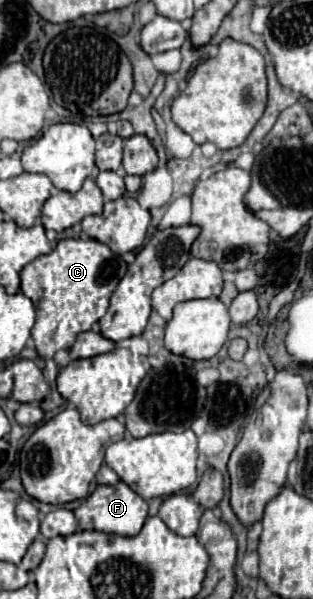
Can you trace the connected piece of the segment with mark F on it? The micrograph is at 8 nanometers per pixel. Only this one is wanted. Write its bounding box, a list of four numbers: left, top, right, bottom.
[74,481,148,537]

